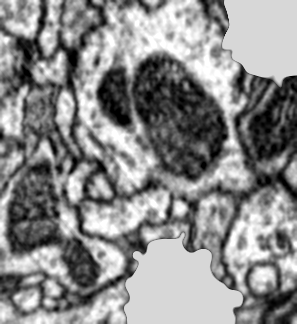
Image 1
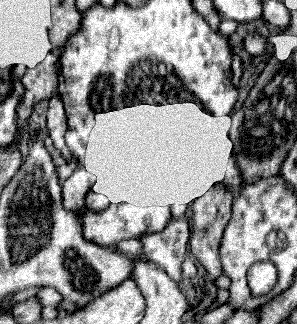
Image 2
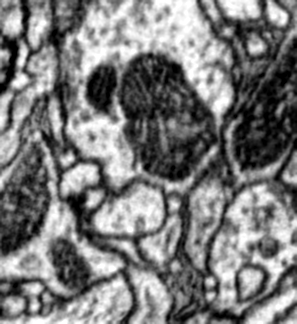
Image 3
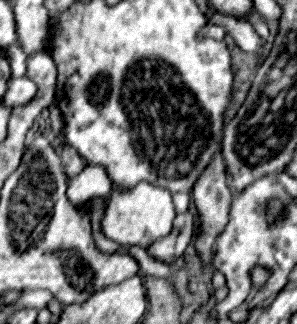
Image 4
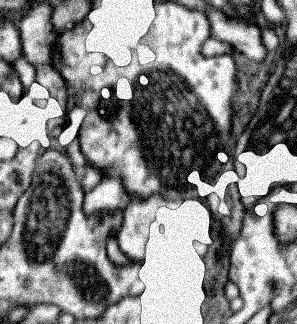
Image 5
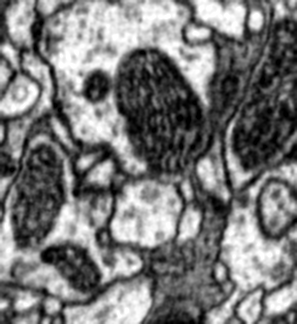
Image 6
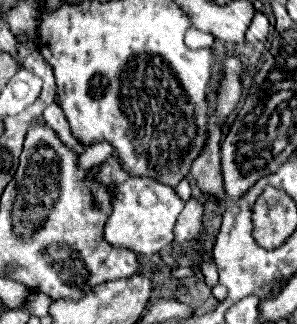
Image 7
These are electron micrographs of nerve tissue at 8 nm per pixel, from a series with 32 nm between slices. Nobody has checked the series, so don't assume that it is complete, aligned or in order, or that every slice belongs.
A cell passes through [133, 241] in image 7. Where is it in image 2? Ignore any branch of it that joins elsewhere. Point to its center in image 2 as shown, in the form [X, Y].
[149, 211]

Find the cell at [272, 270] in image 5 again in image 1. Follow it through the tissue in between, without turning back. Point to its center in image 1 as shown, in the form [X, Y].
[270, 227]

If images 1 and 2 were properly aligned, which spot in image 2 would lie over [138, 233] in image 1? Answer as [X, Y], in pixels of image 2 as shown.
[136, 237]

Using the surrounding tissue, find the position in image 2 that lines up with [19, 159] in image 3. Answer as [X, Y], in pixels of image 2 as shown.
[23, 169]

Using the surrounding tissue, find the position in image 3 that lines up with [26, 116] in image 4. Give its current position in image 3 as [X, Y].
[26, 106]

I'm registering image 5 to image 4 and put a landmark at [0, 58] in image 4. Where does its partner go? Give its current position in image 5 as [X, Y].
[10, 75]

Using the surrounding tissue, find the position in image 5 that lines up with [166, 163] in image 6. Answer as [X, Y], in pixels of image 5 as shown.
[177, 179]

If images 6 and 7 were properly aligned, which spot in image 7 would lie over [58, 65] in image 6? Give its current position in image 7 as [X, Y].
[60, 64]

